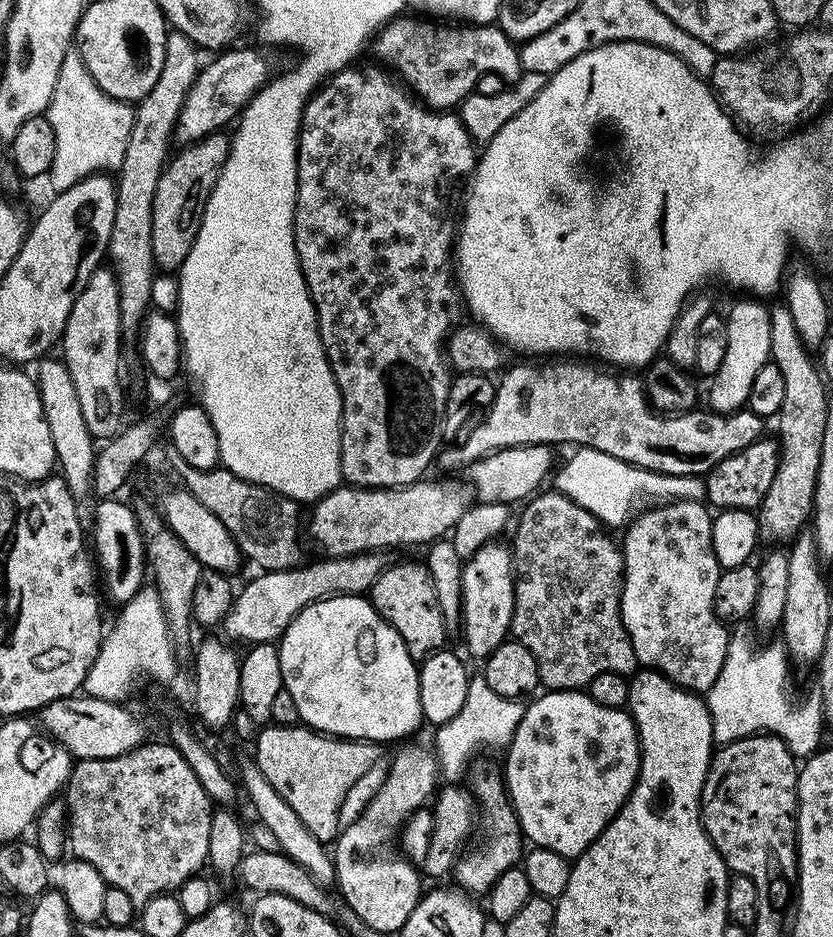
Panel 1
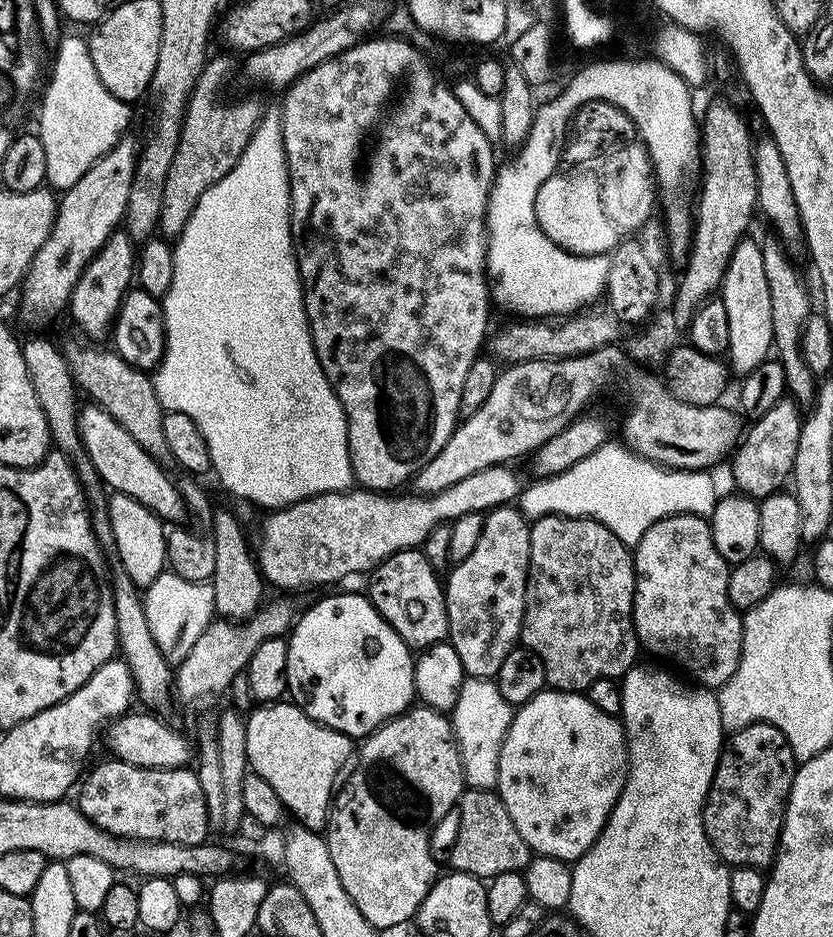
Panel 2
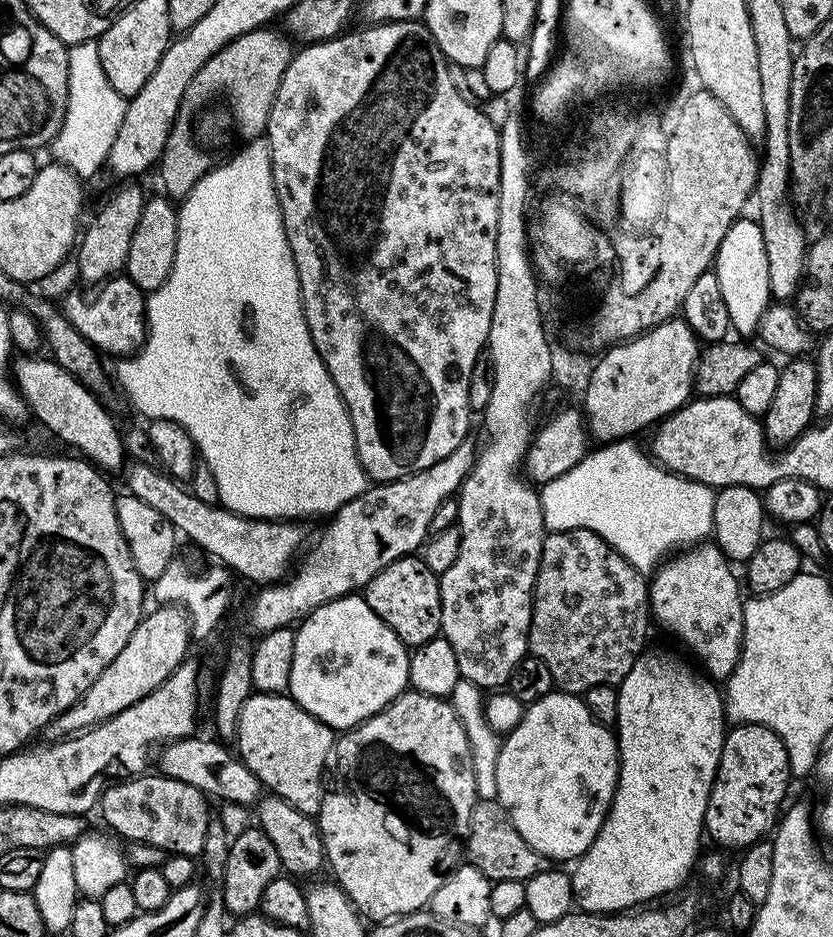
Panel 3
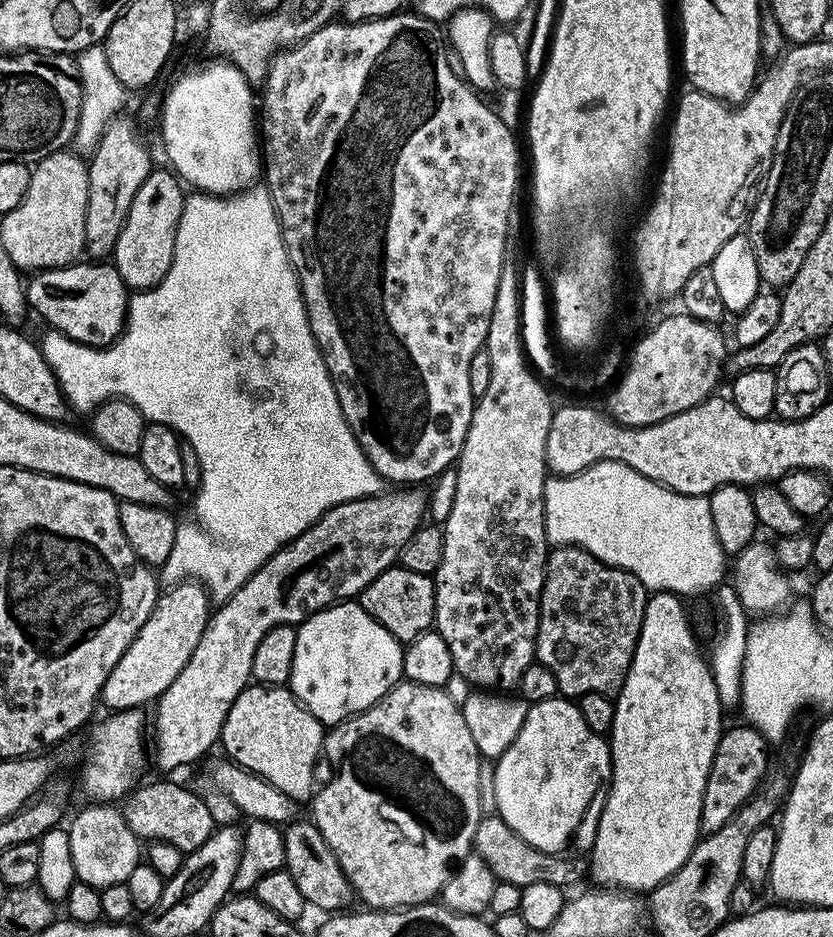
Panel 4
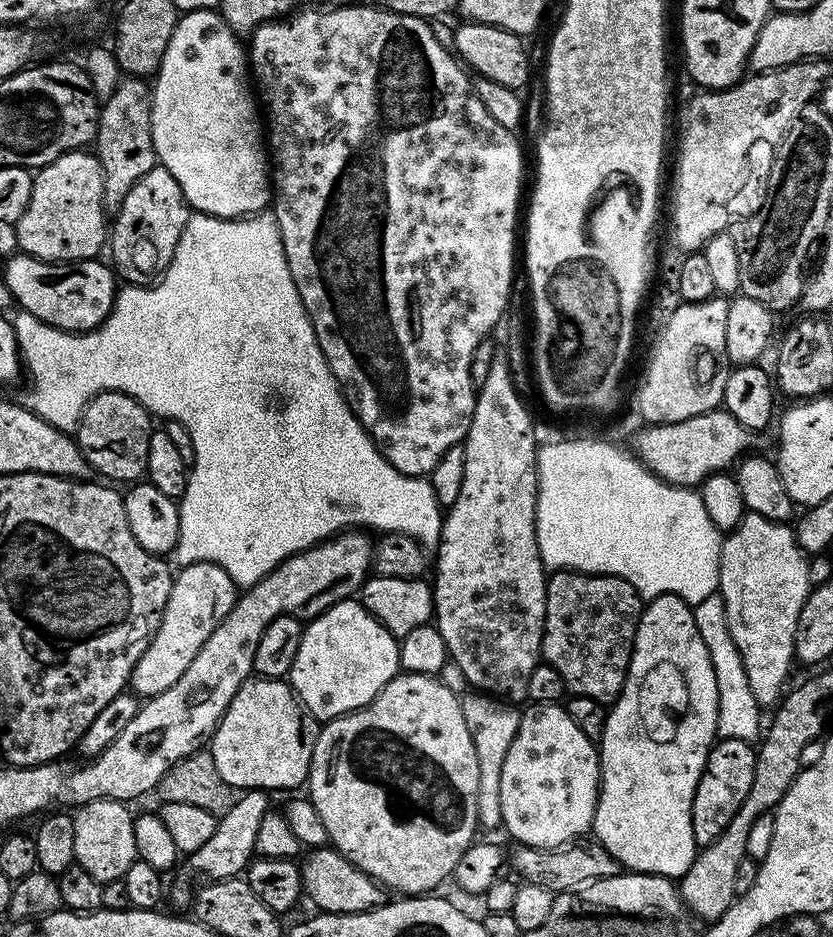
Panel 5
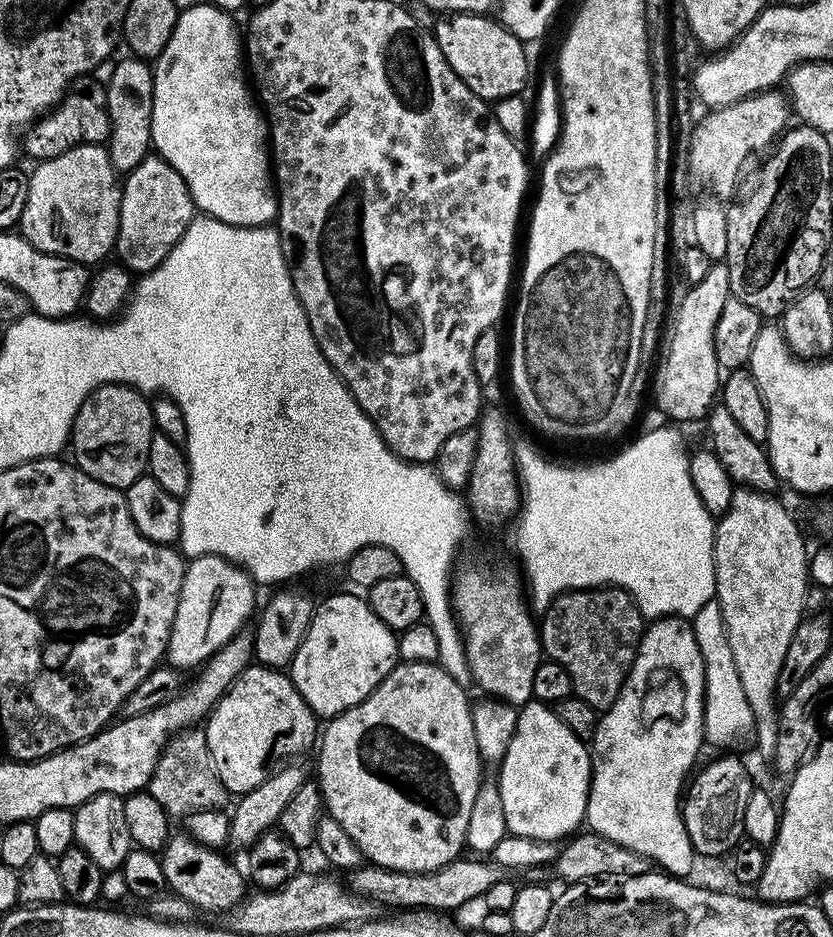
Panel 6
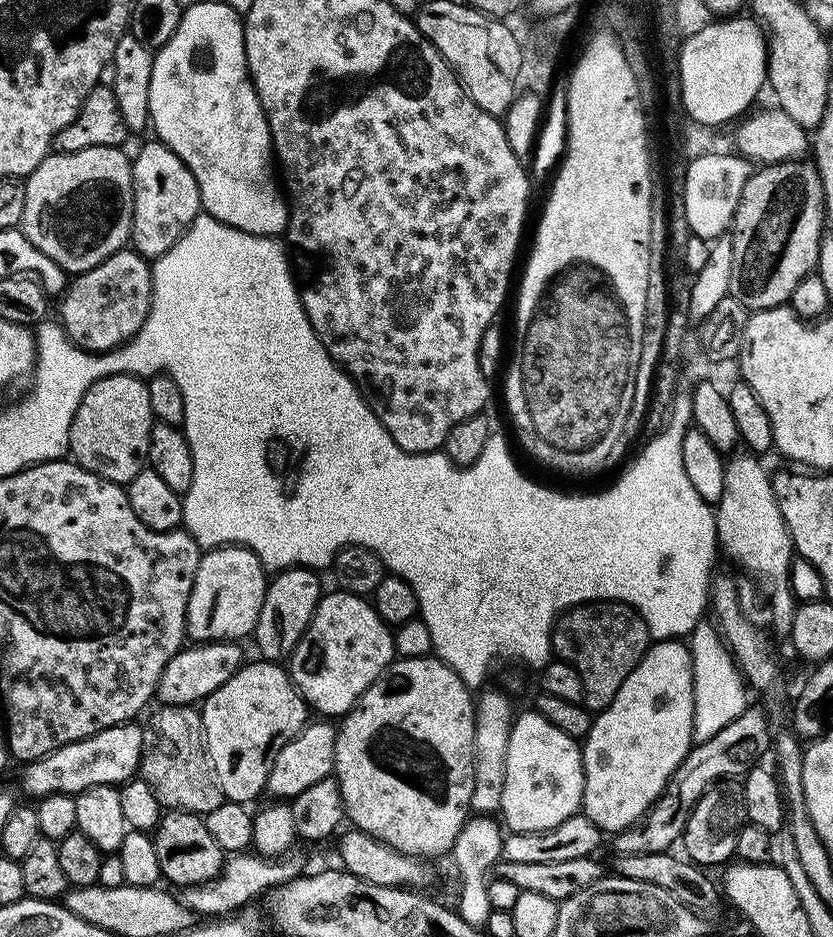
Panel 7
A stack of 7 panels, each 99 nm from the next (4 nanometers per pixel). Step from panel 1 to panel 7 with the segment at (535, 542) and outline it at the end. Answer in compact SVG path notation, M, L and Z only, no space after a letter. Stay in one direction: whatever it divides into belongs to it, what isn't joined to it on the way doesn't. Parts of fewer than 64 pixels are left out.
M591 600L589 604L576 604L567 612L560 613L552 628L552 650L555 659L570 662L570 666L578 670L584 687L582 703L593 714L606 710L606 706L614 702L618 690L622 690L622 682L626 682L626 678L636 669L638 662L647 654L649 647L647 622L634 608L620 600Z

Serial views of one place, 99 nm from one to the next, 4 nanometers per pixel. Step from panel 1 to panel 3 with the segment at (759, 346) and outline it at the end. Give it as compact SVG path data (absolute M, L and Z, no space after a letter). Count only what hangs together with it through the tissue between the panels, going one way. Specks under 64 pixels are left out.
M741 218L734 221L730 227L726 230L726 238L722 238L722 242L718 246L716 251L716 259L714 261L714 271L718 278L718 286L722 286L722 299L726 302L726 310L730 310L730 318L732 319L732 332L738 334L741 332L741 337L748 338L748 335L755 333L760 326L760 319L766 309L768 309L769 303L772 300L772 291L770 290L770 266L766 266L766 242L762 238L762 230L759 223L755 219L747 220L747 218Z

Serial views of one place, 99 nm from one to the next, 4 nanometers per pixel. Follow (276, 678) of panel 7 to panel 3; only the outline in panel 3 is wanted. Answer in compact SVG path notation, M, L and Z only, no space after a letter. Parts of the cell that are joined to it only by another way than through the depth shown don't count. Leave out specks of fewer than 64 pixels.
M256 692L245 700L241 714L238 715L234 748L241 762L246 765L269 793L280 796L304 815L319 817L320 802L324 799L325 785L320 785L324 767L329 767L334 752L334 732L322 721L314 718L302 706L298 706L287 694Z

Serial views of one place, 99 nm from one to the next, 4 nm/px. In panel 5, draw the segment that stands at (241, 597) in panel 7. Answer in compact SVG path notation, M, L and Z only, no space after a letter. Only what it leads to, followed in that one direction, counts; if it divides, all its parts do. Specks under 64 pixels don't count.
M198 562L185 564L179 571L172 578L170 598L166 598L164 607L164 619L160 621L159 628L132 671L131 691L141 698L157 696L162 690L174 686L174 682L186 674L186 666L194 662L206 638L214 634L222 618L226 618L226 614L230 614L236 604L236 583L228 577L226 570L222 570L222 566Z

